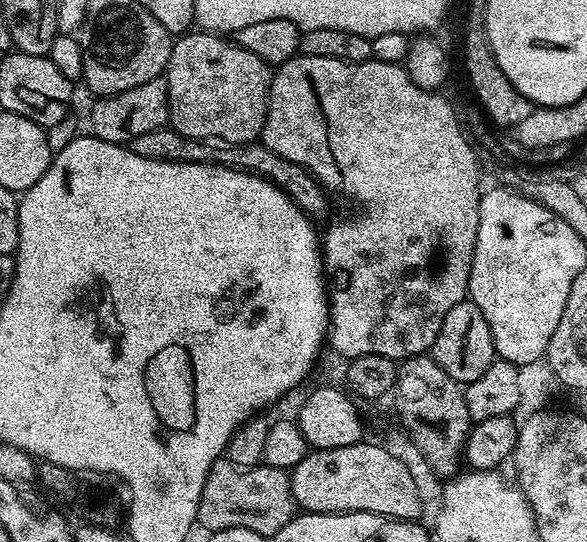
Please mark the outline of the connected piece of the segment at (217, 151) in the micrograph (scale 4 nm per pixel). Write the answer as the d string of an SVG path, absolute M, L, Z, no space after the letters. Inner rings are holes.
M167 125L155 132L147 132L131 143L131 149L139 156L147 156L151 160L167 160L168 162L214 162L217 166L232 166L235 170L245 170L248 174L257 174L273 182L288 196L297 207L308 214L310 219L318 220L325 214L325 197L327 191L321 181L305 166L295 164L291 160L283 160L279 152L271 152L260 140L244 144L230 144L227 140L219 140L219 136L192 138L175 132Z

